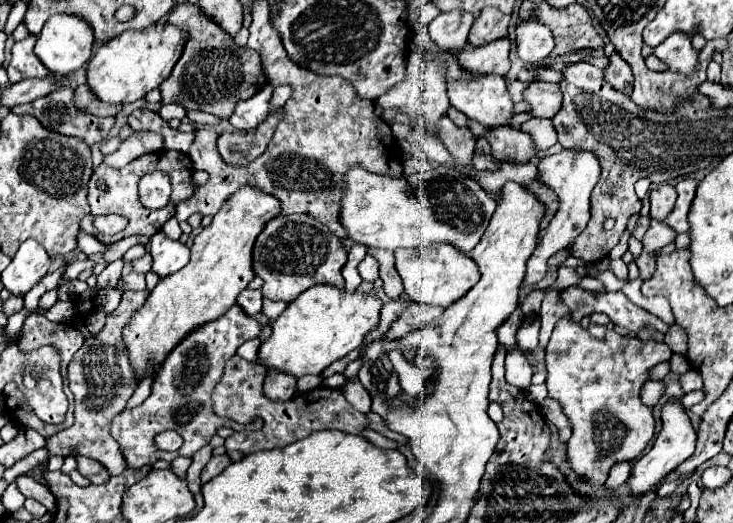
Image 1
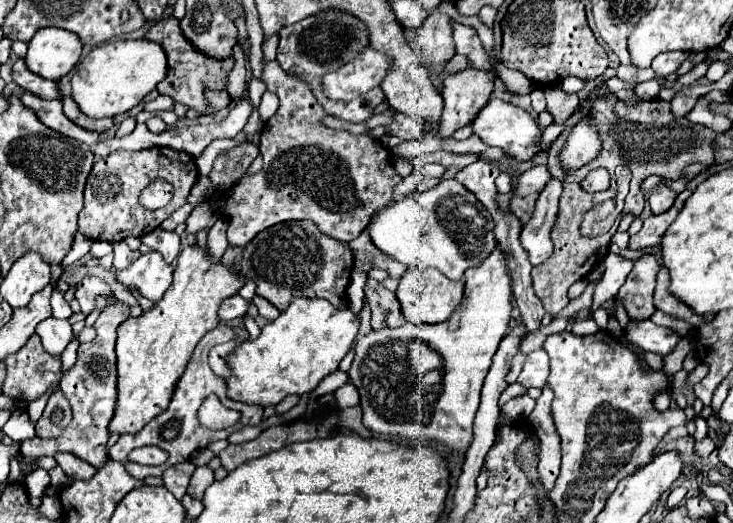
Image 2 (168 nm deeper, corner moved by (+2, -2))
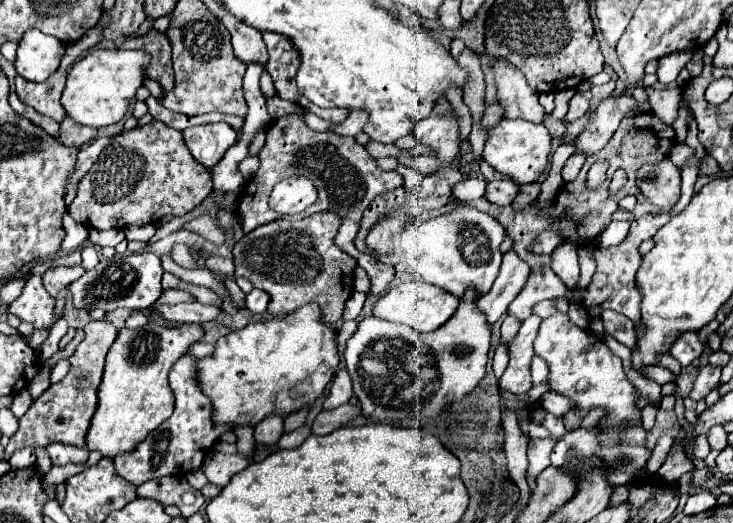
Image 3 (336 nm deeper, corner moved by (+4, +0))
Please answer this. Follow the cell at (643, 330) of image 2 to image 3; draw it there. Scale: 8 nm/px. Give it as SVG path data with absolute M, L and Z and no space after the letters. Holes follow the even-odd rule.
M687 333L687 335L681 335L671 345L669 353L681 363L681 367L687 367L705 353L705 347L707 347L707 341L701 341L697 333Z

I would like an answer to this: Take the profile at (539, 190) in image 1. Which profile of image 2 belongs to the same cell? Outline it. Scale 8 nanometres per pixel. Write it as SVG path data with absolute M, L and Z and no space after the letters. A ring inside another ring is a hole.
M513 195L511 197L511 203L509 203L509 209L513 213L517 213L517 217L521 217L521 221L529 221L533 211L535 211L535 201L537 201L537 195L527 195L527 197L519 197L519 195Z

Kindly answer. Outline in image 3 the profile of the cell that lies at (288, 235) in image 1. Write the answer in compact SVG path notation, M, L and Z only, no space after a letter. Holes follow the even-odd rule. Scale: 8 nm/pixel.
M319 211L305 219L291 221L291 219L277 219L273 223L261 225L247 233L243 239L235 241L233 245L233 259L235 259L235 277L243 277L253 283L253 287L263 289L271 295L271 303L267 313L275 317L289 315L307 303L317 303L321 309L321 321L335 323L343 315L345 301L353 293L353 271L357 261L349 257L335 245L335 235L341 227L341 217L333 211Z

